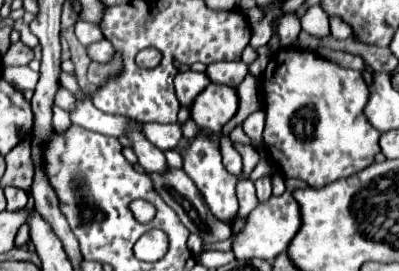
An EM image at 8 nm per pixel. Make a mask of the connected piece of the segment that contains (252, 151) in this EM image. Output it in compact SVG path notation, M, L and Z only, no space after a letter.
M234 142L234 148L240 152L242 160L244 160L244 178L250 176L250 172L254 170L260 154L256 152L256 148L252 144L242 144L242 142Z

